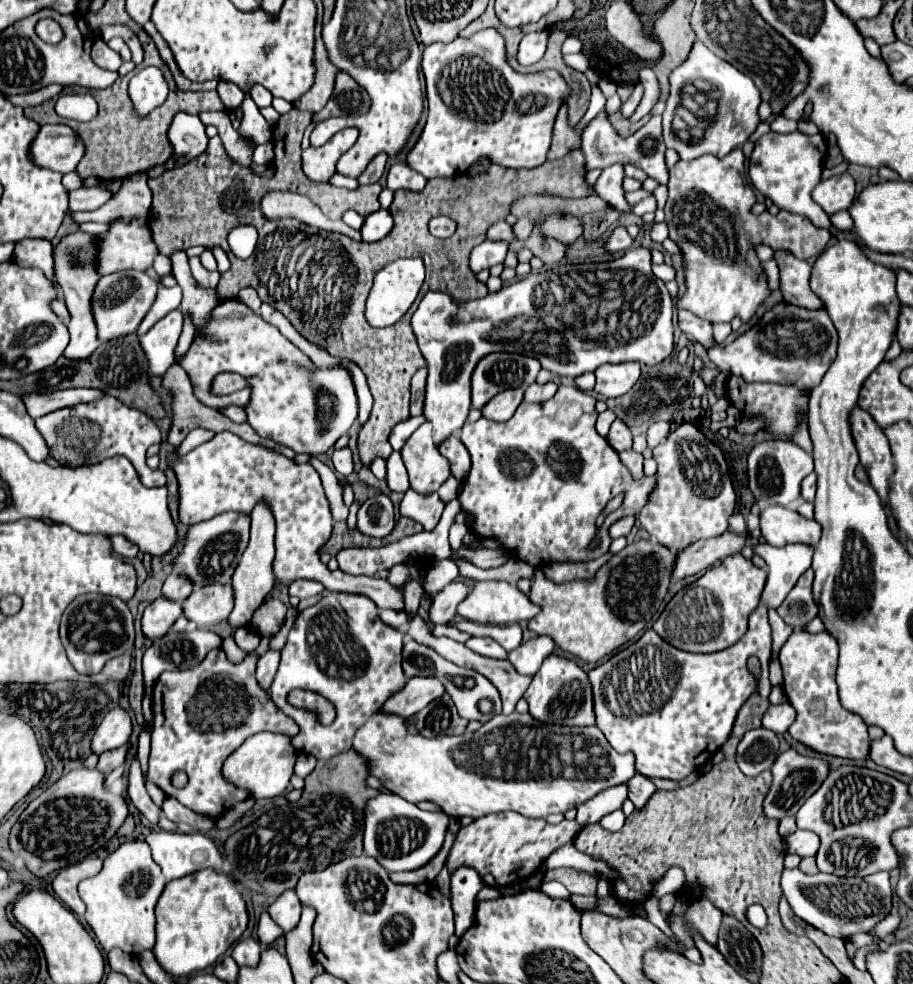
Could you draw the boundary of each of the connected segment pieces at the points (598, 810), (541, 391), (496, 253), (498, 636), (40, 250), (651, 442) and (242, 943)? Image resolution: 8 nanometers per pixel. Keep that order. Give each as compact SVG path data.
M616 785L616 787L604 789L596 797L592 797L592 799L577 807L575 820L582 827L598 823L604 815L620 809L626 797L628 797L628 787L626 785Z
M532 383L526 393L524 393L524 401L528 403L540 403L540 401L548 401L554 393L556 393L558 385L556 383L544 383L544 385L538 385L538 383Z
M484 241L470 253L470 269L474 273L480 273L482 269L490 269L498 263L504 263L506 253L508 253L508 243Z
M460 621L460 623L456 623L456 627L470 633L470 635L494 637L506 651L516 649L522 641L522 629L518 625L498 627L498 625L480 625L480 623L472 623L472 621Z
M24 239L24 241L18 241L16 249L14 249L14 261L20 267L42 269L42 273L58 289L58 283L54 279L54 257L52 257L52 245L50 245L50 241L42 241L42 239Z
M658 421L658 423L650 425L648 427L648 435L646 435L648 447L654 449L656 445L660 445L668 437L668 433L670 433L670 423L666 423L666 421Z
M254 937L240 939L232 949L232 957L240 967L244 967L244 965L254 967L258 963L258 959L260 959L260 953L262 953L262 947Z

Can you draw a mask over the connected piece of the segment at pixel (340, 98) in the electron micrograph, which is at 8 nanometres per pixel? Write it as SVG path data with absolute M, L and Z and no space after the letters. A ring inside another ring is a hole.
M338 73L336 81L334 81L332 97L324 105L324 109L312 117L312 123L306 127L306 133L304 133L304 139L302 139L302 149L310 147L310 133L312 133L314 125L316 125L316 121L338 115L338 103L340 103L342 113L352 113L352 115L366 113L368 107L370 107L370 99L368 99L366 91L350 75Z

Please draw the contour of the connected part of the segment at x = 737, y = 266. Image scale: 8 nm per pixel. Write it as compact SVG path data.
M740 147L730 151L726 159L714 159L714 155L702 155L692 161L680 159L670 169L668 201L664 207L666 225L670 229L670 239L674 239L680 245L684 263L686 263L686 291L678 297L678 303L676 303L678 309L686 309L710 323L732 321L734 315L740 315L740 319L746 323L754 315L758 305L768 297L766 277L762 275L760 261L754 253L754 247L758 243L770 245L772 249L788 249L798 259L816 257L824 251L826 243L830 241L828 229L814 227L810 219L806 219L804 215L794 215L788 211L780 211L776 217L770 213L752 215L750 207L754 205L754 201L756 201L756 195L752 185L748 185L746 171L744 171L744 155Z

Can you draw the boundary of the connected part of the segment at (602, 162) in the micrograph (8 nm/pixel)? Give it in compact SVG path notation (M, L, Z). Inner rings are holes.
M600 111L598 117L594 117L582 133L582 153L584 153L584 159L586 159L586 163L584 163L586 171L604 169L604 167L614 165L614 163L630 163L634 167L640 167L650 179L658 181L660 185L666 185L668 183L668 169L664 165L666 147L662 143L662 125L660 125L660 121L662 121L660 115L652 115L646 125L642 125L634 135L624 139L612 129L612 125L608 121L608 115Z

